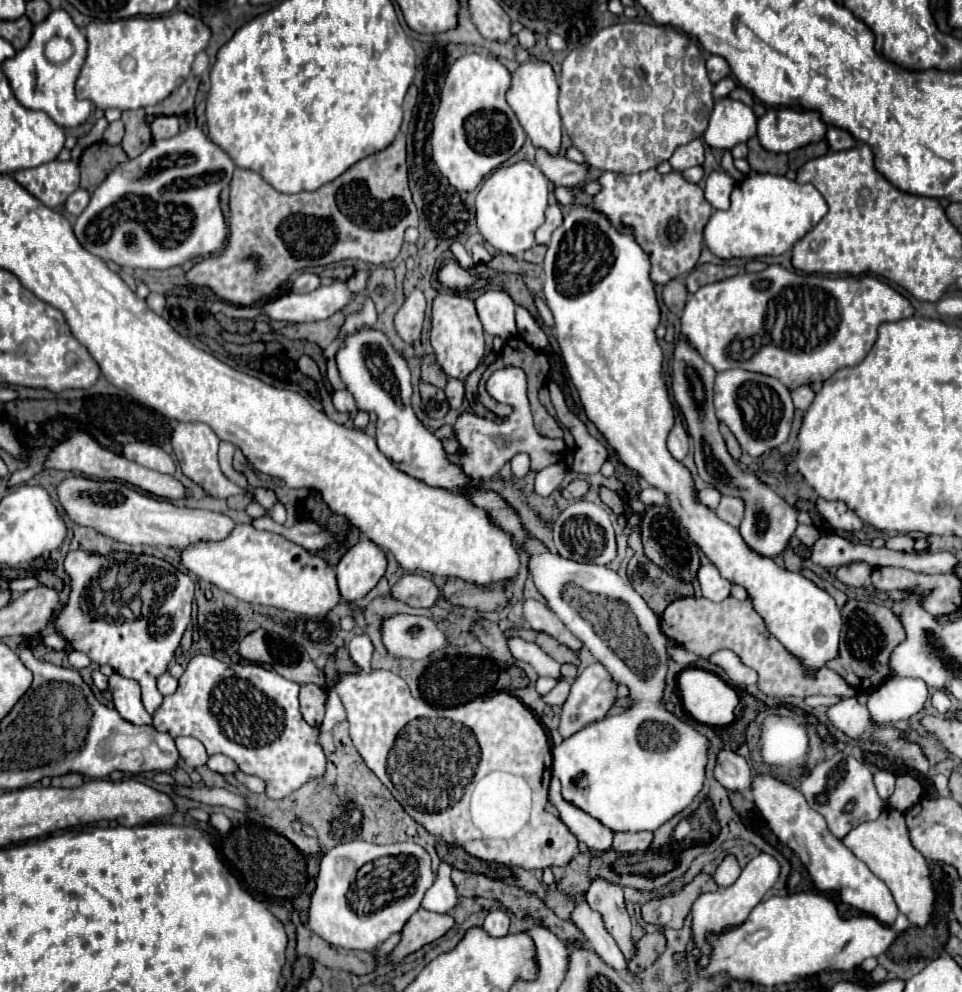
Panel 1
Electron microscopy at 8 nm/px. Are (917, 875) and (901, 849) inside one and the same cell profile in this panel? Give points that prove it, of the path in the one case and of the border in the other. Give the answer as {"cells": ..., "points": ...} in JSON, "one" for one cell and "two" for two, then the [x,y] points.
{"cells":"one","points":[[917,874]]}

